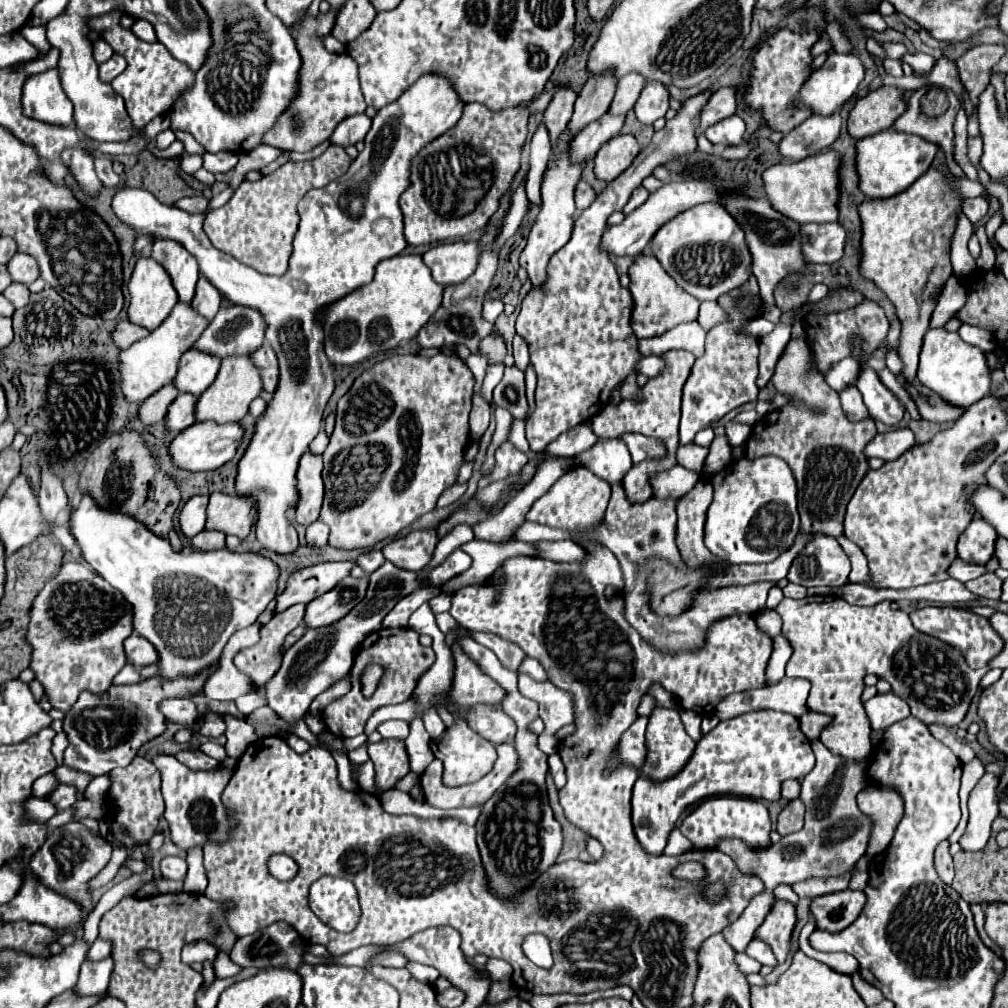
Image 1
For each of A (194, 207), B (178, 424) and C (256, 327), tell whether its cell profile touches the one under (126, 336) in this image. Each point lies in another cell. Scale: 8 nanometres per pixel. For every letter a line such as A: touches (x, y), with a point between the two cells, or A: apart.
A: apart
B: apart
C: apart

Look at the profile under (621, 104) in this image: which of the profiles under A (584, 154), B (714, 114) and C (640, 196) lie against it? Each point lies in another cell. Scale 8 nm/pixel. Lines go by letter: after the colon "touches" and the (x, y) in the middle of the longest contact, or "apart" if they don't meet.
A: touches (616, 114)
B: apart
C: apart

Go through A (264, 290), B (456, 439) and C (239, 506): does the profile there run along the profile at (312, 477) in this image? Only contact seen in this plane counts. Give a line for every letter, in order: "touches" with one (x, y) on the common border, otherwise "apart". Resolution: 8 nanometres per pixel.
A: touches (295, 486)
B: touches (323, 486)
C: apart

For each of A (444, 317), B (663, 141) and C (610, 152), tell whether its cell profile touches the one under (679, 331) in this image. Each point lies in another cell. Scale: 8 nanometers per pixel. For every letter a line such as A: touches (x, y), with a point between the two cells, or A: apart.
A: apart
B: touches (638, 349)
C: apart

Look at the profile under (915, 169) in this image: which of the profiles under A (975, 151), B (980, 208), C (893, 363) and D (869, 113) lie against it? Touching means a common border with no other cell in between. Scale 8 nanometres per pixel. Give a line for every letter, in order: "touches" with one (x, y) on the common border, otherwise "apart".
A: apart
B: apart
C: apart
D: touches (874, 133)

